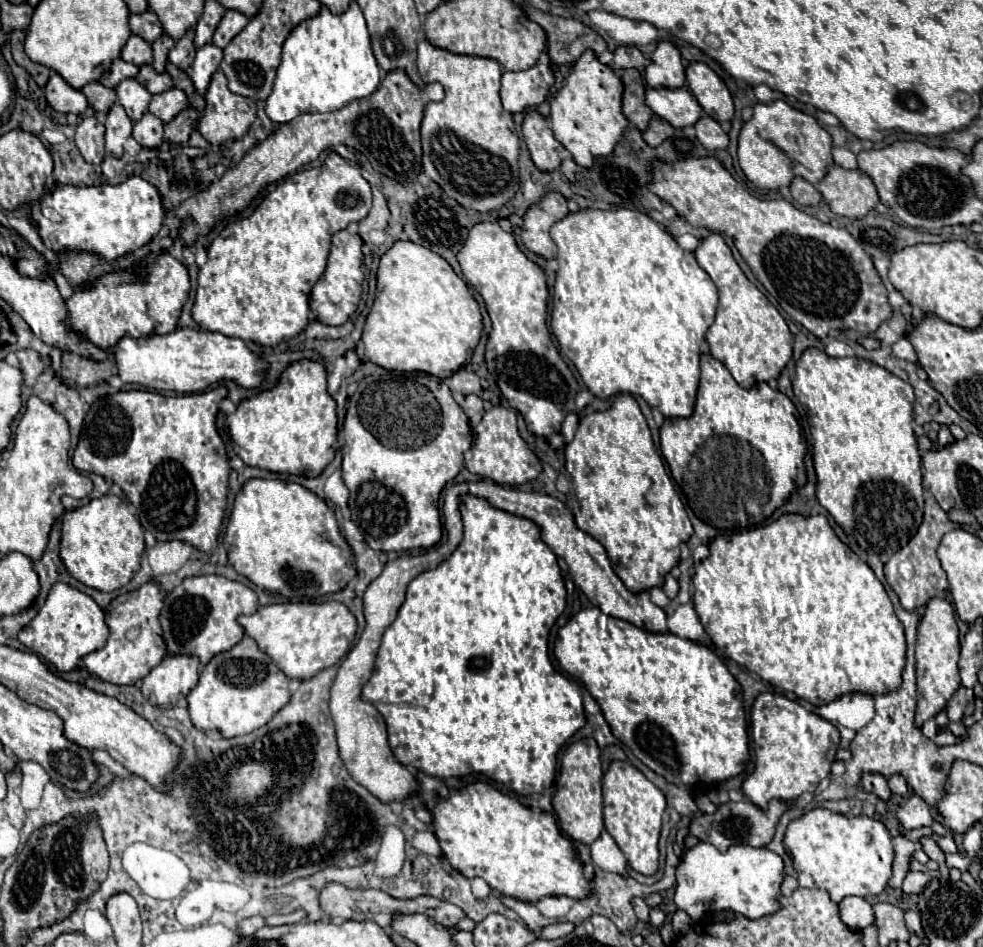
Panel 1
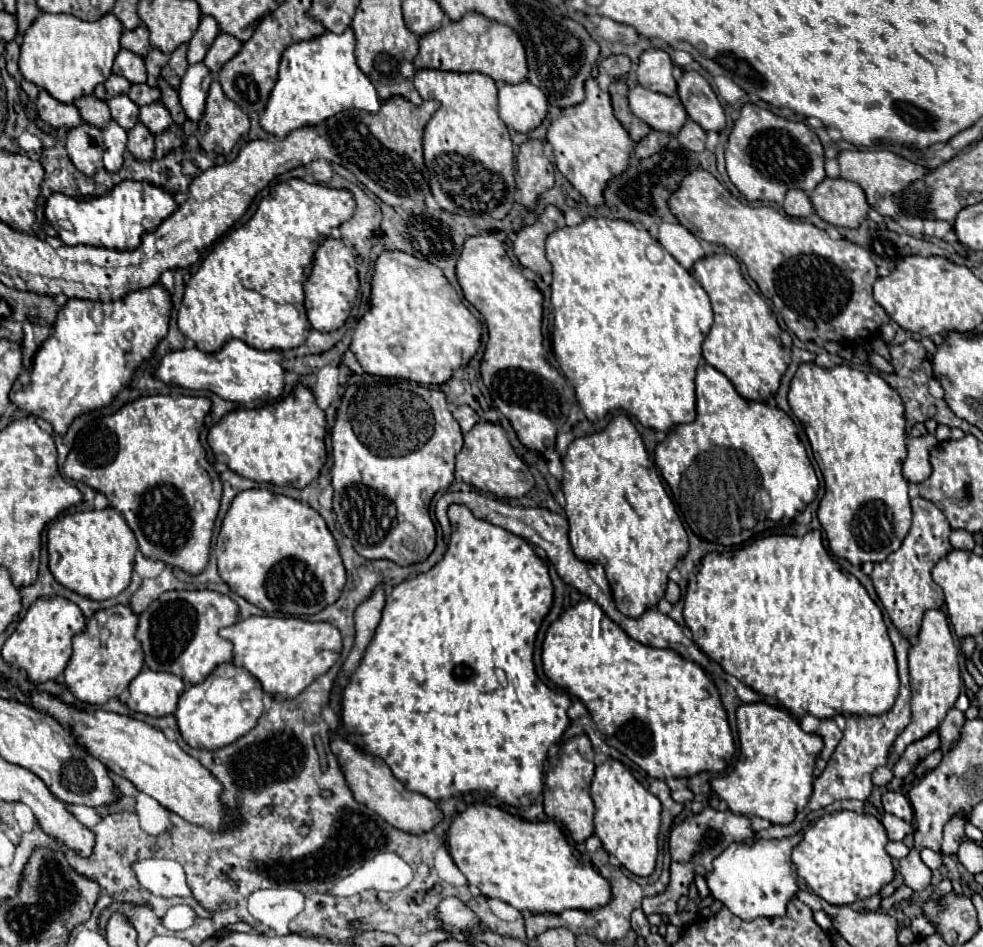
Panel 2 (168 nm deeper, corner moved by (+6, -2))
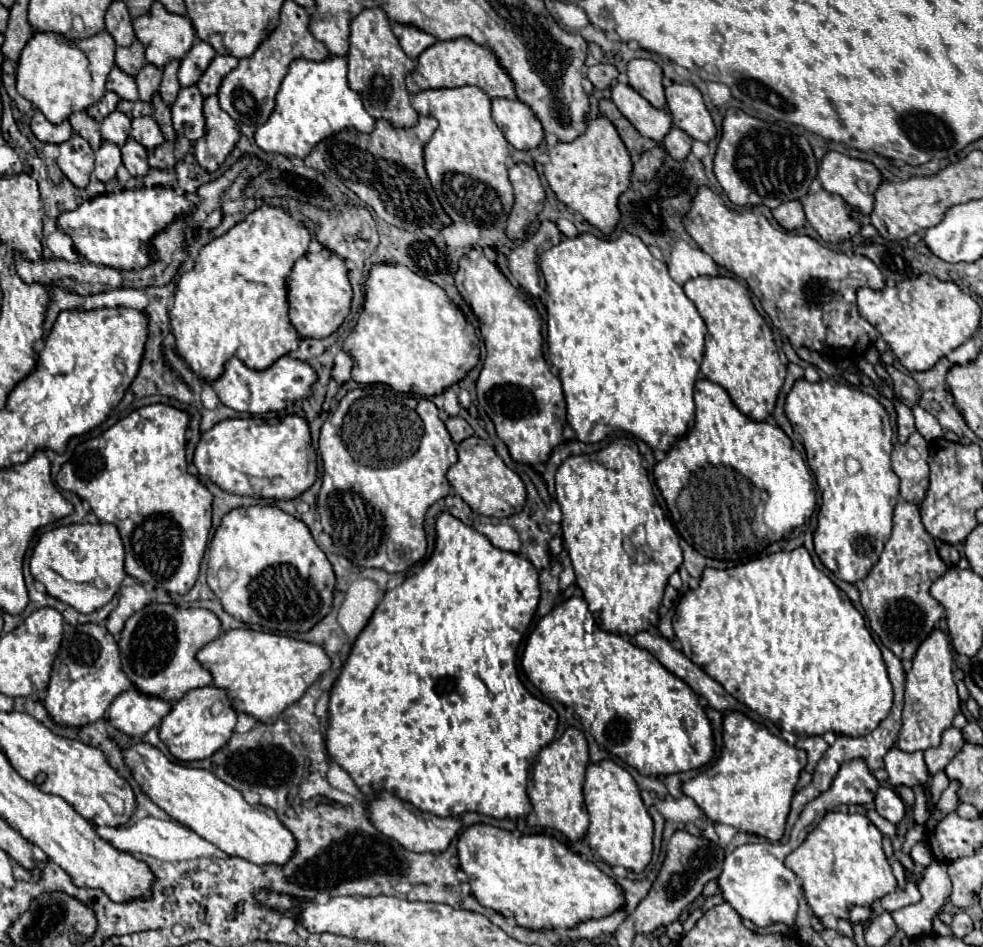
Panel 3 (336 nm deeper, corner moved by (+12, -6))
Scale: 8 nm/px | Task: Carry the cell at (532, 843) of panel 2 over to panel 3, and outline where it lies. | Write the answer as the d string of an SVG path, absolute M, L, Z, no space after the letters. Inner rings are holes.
M473 824L469 826L457 840L457 858L459 858L459 866L461 870L467 874L467 882L471 886L471 892L473 896L487 908L493 908L495 912L503 914L505 918L515 918L519 926L525 926L525 928L533 928L533 930L541 930L541 928L571 928L583 920L589 920L589 918L601 918L601 916L609 916L613 912L617 912L623 902L625 902L625 896L623 896L623 890L617 888L617 882L613 878L609 878L607 874L603 874L593 862L583 862L573 850L565 848L561 842L557 842L553 836L549 834L523 834L519 838L515 838L511 832L503 830L503 828L495 828L491 824Z

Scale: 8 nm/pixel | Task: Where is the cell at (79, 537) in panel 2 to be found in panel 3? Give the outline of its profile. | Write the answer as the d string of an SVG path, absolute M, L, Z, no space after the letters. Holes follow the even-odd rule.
M69 524L41 534L31 556L31 574L35 576L37 582L45 586L49 596L69 604L81 614L89 614L111 602L111 598L119 592L119 586L125 578L123 560L125 560L125 548L115 524Z

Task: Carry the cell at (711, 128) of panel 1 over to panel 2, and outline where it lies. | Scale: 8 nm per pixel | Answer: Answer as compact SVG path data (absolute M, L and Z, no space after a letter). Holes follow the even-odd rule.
M687 120L681 128L681 132L677 134L677 140L683 148L691 150L691 152L703 152L705 150L705 132L703 128L699 128L699 124Z

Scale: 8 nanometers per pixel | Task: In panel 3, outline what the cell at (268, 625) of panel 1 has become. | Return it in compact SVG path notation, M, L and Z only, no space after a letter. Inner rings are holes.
M253 628L223 632L199 650L197 660L213 674L215 686L229 690L239 712L251 714L265 724L275 722L287 706L297 702L303 692L331 668L331 658L319 644Z

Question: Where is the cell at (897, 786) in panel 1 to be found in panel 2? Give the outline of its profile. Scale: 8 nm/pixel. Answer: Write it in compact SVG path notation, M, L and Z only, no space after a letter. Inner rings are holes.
M927 610L923 616L923 624L921 624L921 632L917 636L917 644L911 646L909 650L909 676L911 692L913 692L913 700L911 700L911 724L897 736L895 744L893 744L893 752L889 756L889 762L893 764L903 750L915 742L925 738L927 734L931 734L933 730L939 728L939 724L943 722L943 718L947 716L947 712L955 706L955 700L962 692L963 681L959 674L959 647L957 641L953 637L953 633L949 629L949 621L947 616L941 610Z

